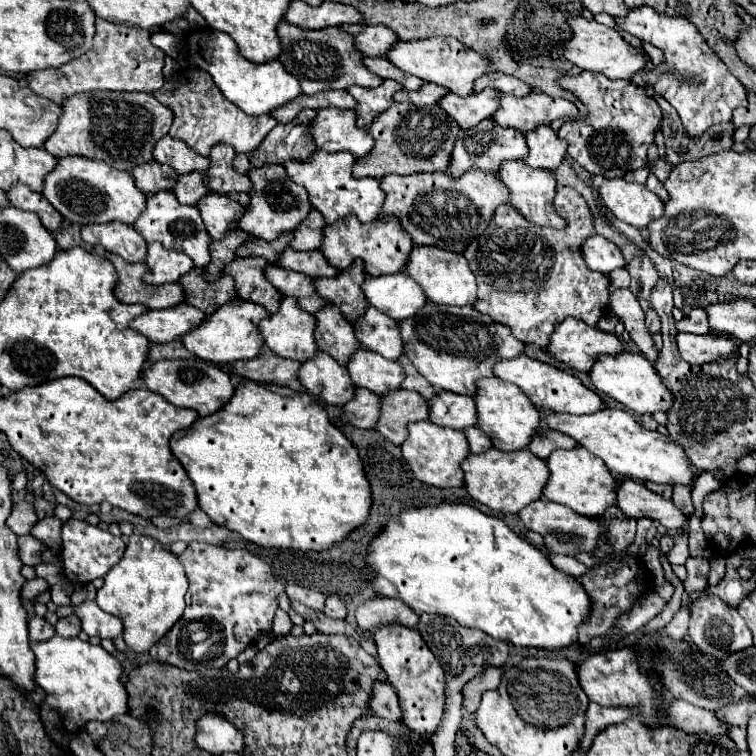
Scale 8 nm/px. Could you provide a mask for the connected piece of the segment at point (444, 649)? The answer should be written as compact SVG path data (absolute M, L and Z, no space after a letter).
M422 614L418 622L418 632L428 644L428 648L434 652L434 656L442 662L442 668L446 672L446 682L448 682L448 698L450 694L462 696L462 688L468 680L474 676L482 674L488 666L502 666L508 660L508 644L502 640L496 640L482 630L472 630L460 626L454 618L448 616L430 616Z

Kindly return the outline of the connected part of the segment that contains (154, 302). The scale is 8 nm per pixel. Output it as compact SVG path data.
M106 254L106 258L114 264L118 272L118 284L114 286L114 296L120 302L142 304L146 308L170 308L174 304L184 302L184 292L182 286L178 284L152 286L142 282L142 274L146 274L144 262L130 264L118 254Z

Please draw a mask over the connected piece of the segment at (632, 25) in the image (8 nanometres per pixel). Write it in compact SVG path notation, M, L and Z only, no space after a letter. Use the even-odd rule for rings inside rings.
M640 6L640 8L630 8L628 14L624 18L614 18L614 22L628 34L644 40L644 42L650 42L652 46L660 48L664 52L664 60L660 66L654 66L652 70L648 68L642 68L638 70L630 82L634 82L636 86L652 86L656 94L664 96L678 112L686 132L690 136L698 136L702 134L702 130L708 130L712 124L722 124L722 122L730 122L732 118L732 112L738 108L738 106L746 106L746 88L738 82L738 78L734 78L728 70L726 70L726 64L710 50L710 46L706 44L706 40L702 38L702 34L696 30L696 26L682 18L682 16L668 16L668 14L660 14L656 12L654 8L650 6Z

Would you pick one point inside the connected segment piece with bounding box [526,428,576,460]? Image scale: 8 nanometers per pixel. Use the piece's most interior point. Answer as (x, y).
(541, 445)

